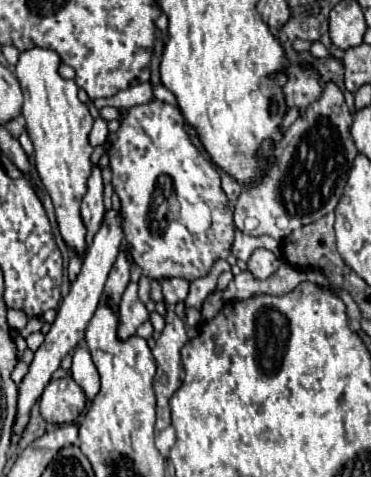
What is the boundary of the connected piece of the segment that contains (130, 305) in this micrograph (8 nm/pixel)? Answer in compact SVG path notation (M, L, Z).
M130 283L118 307L118 339L126 341L132 335L136 335L138 325L144 323L146 319L148 319L148 311L144 303L140 303L138 299L138 285Z

